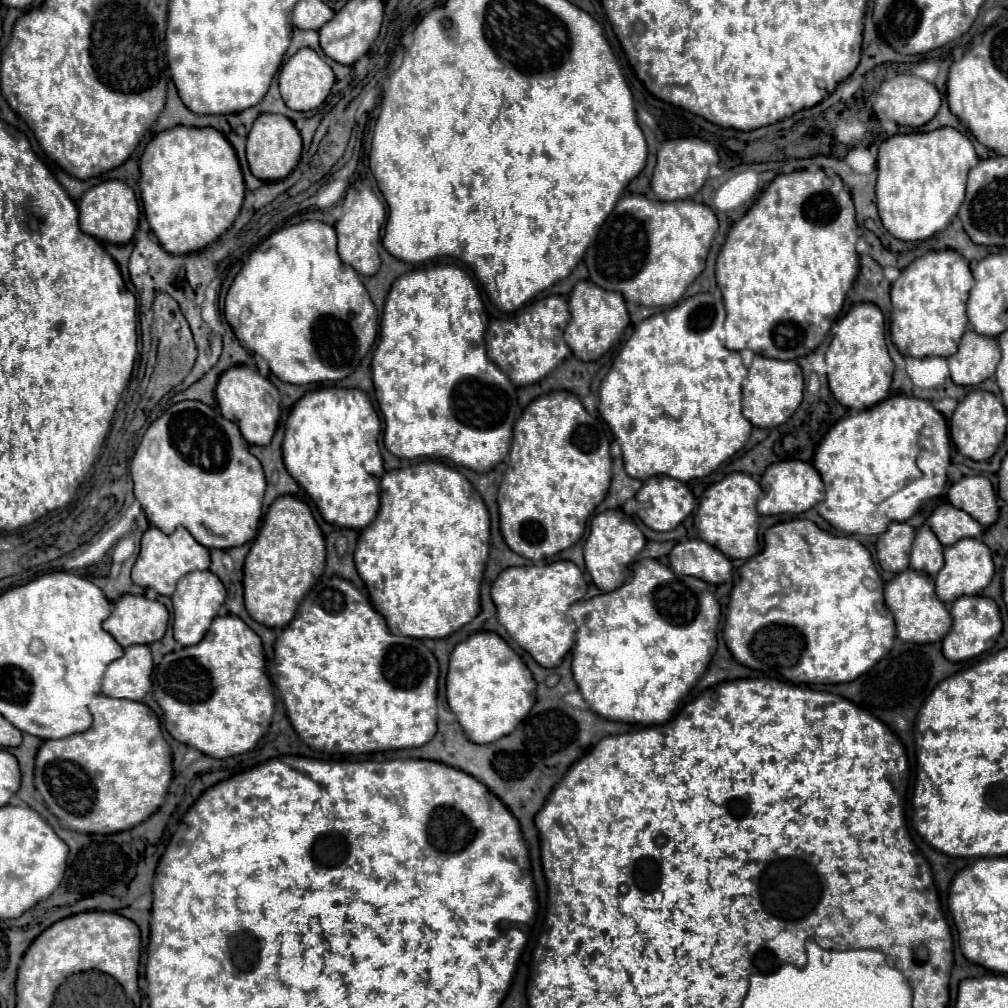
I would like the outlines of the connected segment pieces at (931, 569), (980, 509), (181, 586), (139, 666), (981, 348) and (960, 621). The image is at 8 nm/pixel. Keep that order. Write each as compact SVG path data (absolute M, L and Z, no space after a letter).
M922 525L920 529L916 529L916 539L912 543L910 553L910 567L934 577L944 565L942 551L944 549L936 539L936 535L932 533L932 529L928 525Z
M962 477L948 489L946 499L956 509L968 511L982 527L988 527L998 519L996 493L986 477Z
M192 571L192 573L184 575L178 581L178 587L172 595L172 603L174 603L174 639L184 647L196 645L206 635L212 619L218 615L218 609L224 603L224 597L226 597L224 585L212 571Z
M148 645L124 649L124 657L112 661L104 673L102 693L106 697L142 701L152 689L152 653Z
M968 329L958 345L958 351L948 357L950 377L956 385L978 385L994 375L998 361L1000 349L996 339Z
M964 597L964 599L956 599L952 604L952 629L950 633L944 637L944 643L942 643L942 651L944 651L944 657L948 661L966 661L966 659L972 659L972 657L978 657L980 653L984 653L992 639L996 635L1000 635L1002 631L1002 621L1000 621L1000 613L998 613L998 607L994 601L990 601L988 597Z

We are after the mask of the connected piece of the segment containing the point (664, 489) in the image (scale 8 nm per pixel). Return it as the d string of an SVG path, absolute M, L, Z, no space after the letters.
M650 477L636 493L638 517L654 531L672 531L694 509L692 491L672 477Z

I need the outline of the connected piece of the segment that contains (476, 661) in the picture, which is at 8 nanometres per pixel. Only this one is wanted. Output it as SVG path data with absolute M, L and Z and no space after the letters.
M474 633L458 643L450 655L446 699L464 735L478 745L510 735L536 701L536 681L522 659L496 633Z

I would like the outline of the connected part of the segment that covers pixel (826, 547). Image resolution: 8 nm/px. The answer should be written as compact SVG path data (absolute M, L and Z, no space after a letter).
M792 519L792 521L778 523L764 533L764 549L740 567L740 581L734 585L734 589L730 593L730 603L728 603L726 623L724 623L726 645L738 663L742 663L750 669L758 669L758 671L766 671L766 673L778 673L796 685L802 685L802 683L804 685L808 685L808 683L818 683L818 685L850 683L852 679L858 679L864 671L872 669L892 649L892 643L896 637L896 627L894 627L892 613L888 611L888 607L884 603L882 589L884 589L884 583L876 571L876 565L872 561L870 551L862 543L858 543L856 539L830 535L830 533L818 529L816 523L812 523L808 519Z

